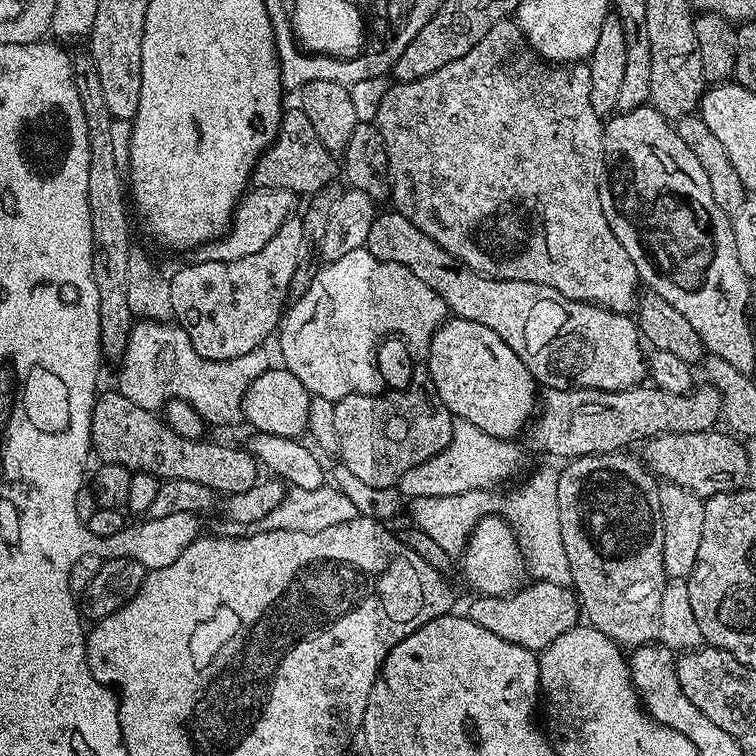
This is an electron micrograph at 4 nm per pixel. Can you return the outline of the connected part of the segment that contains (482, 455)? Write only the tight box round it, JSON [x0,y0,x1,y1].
[397,418,526,500]

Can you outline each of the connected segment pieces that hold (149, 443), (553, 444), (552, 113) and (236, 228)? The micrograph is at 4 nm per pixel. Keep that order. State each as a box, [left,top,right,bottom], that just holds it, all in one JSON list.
[[92,390,258,497],[530,386,724,458],[374,18,637,314],[194,187,297,262]]

